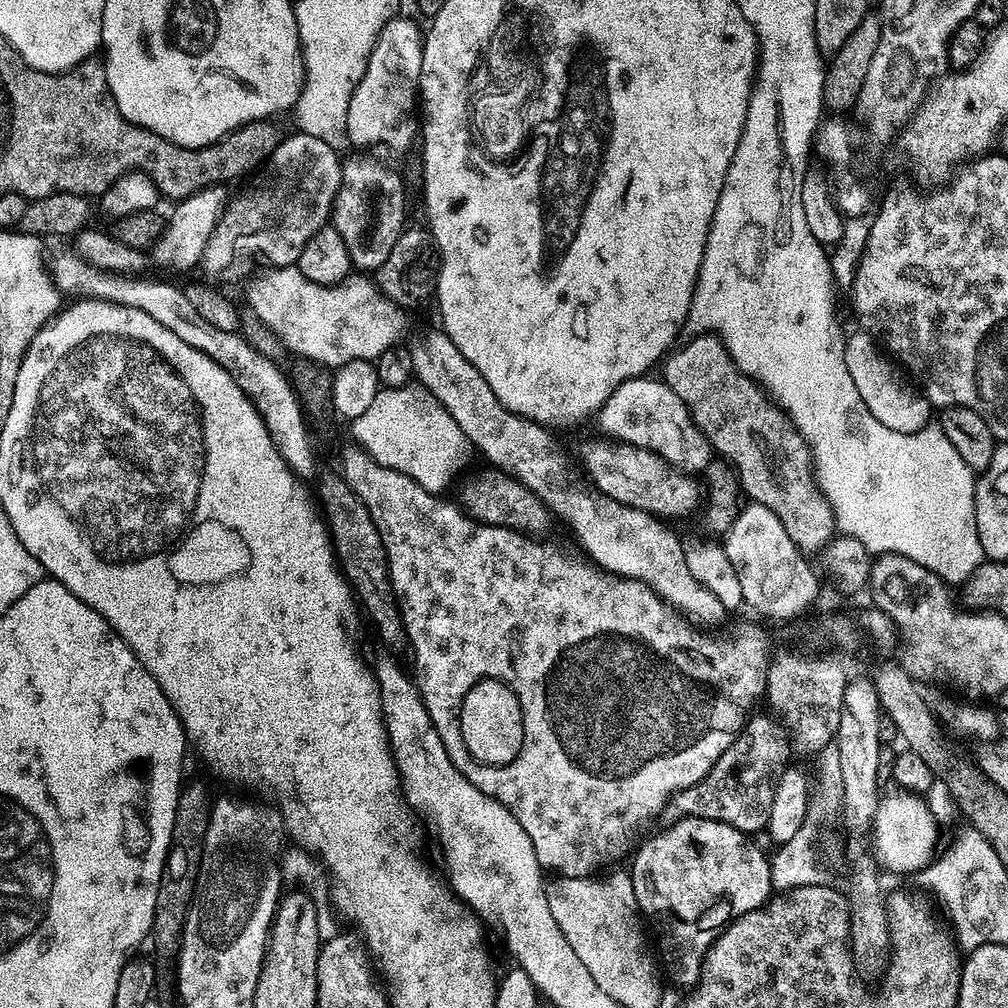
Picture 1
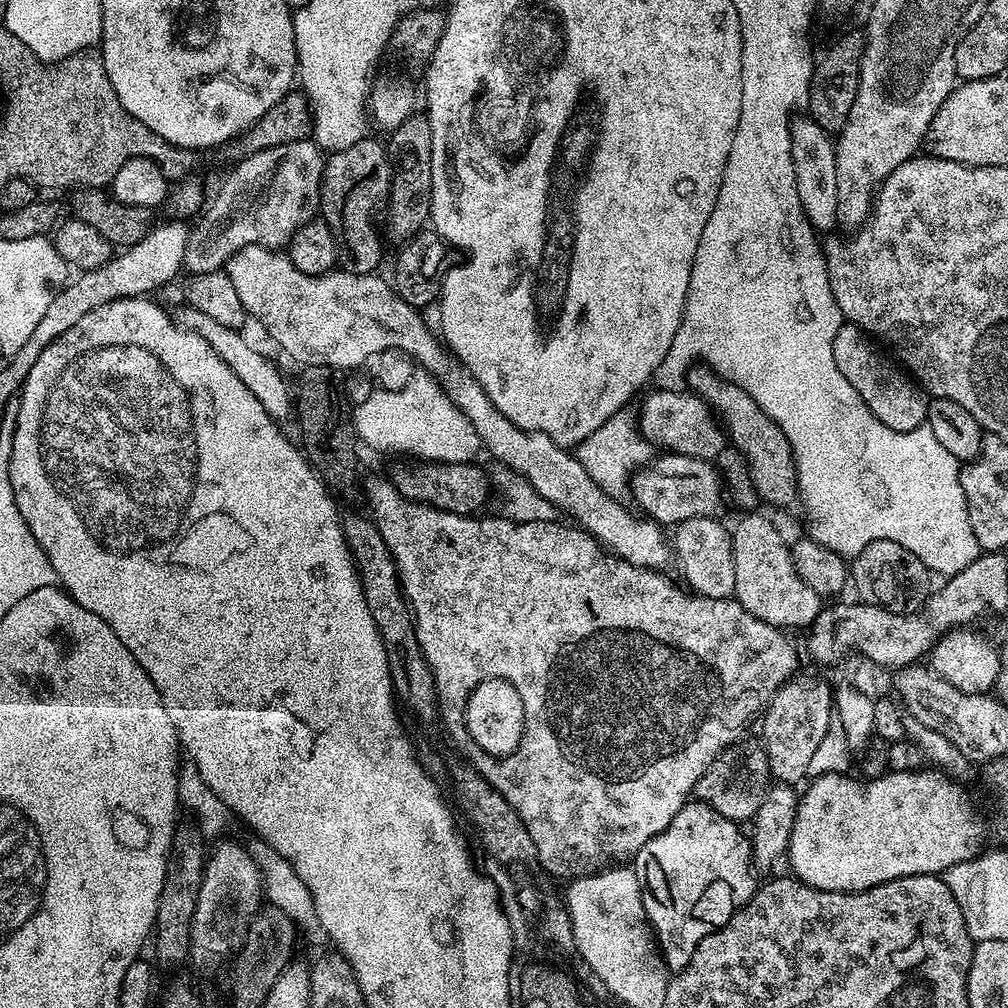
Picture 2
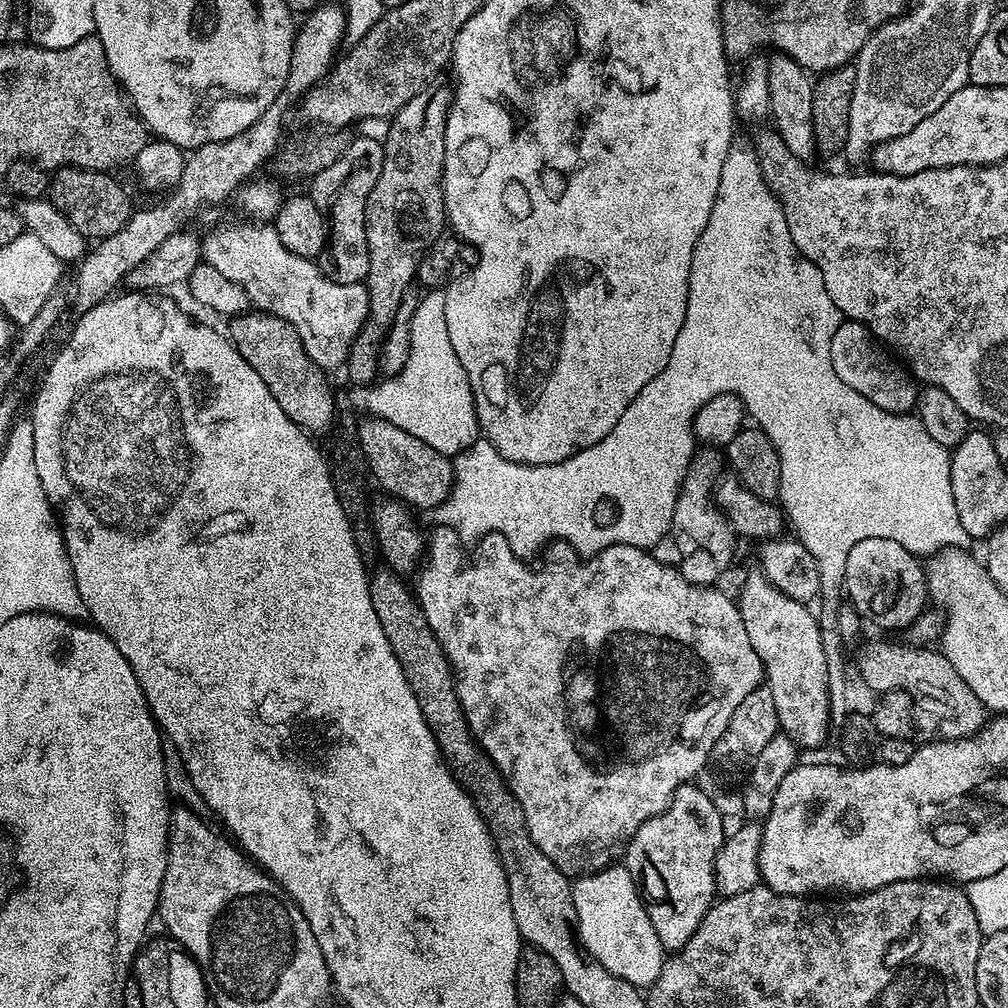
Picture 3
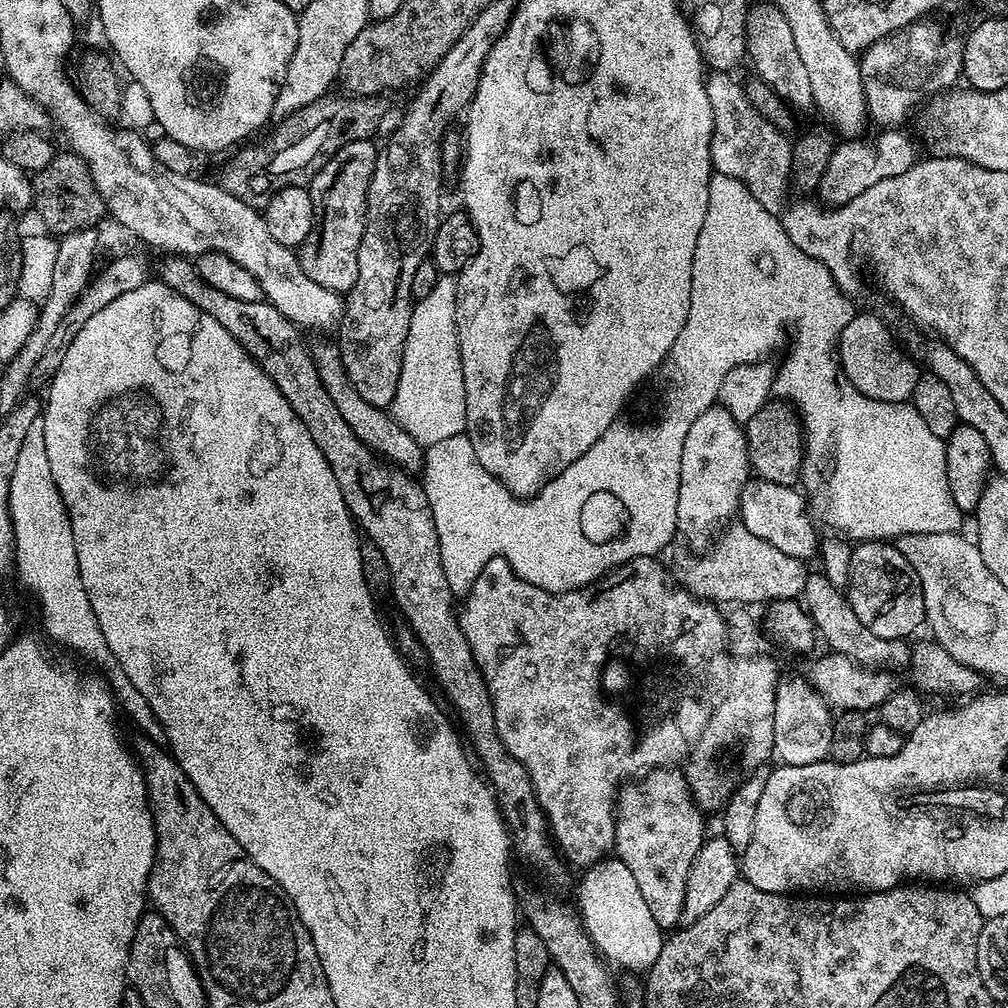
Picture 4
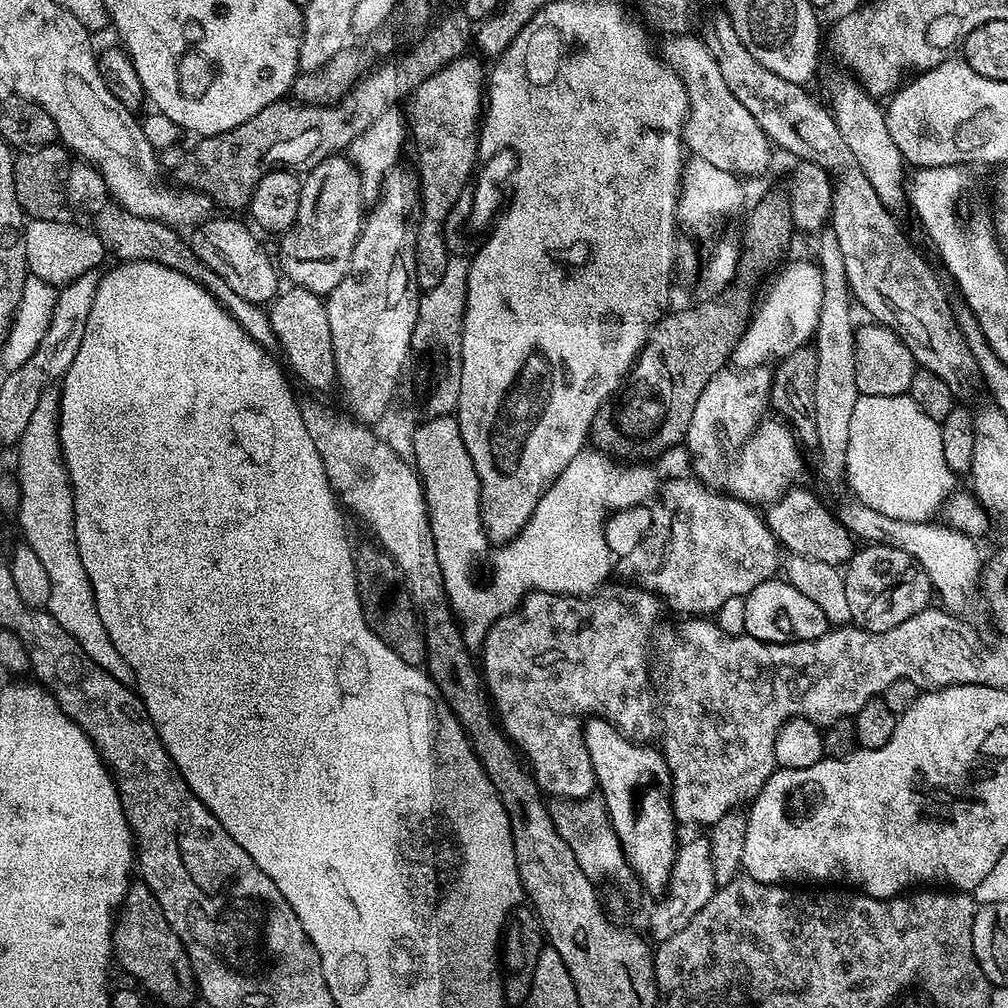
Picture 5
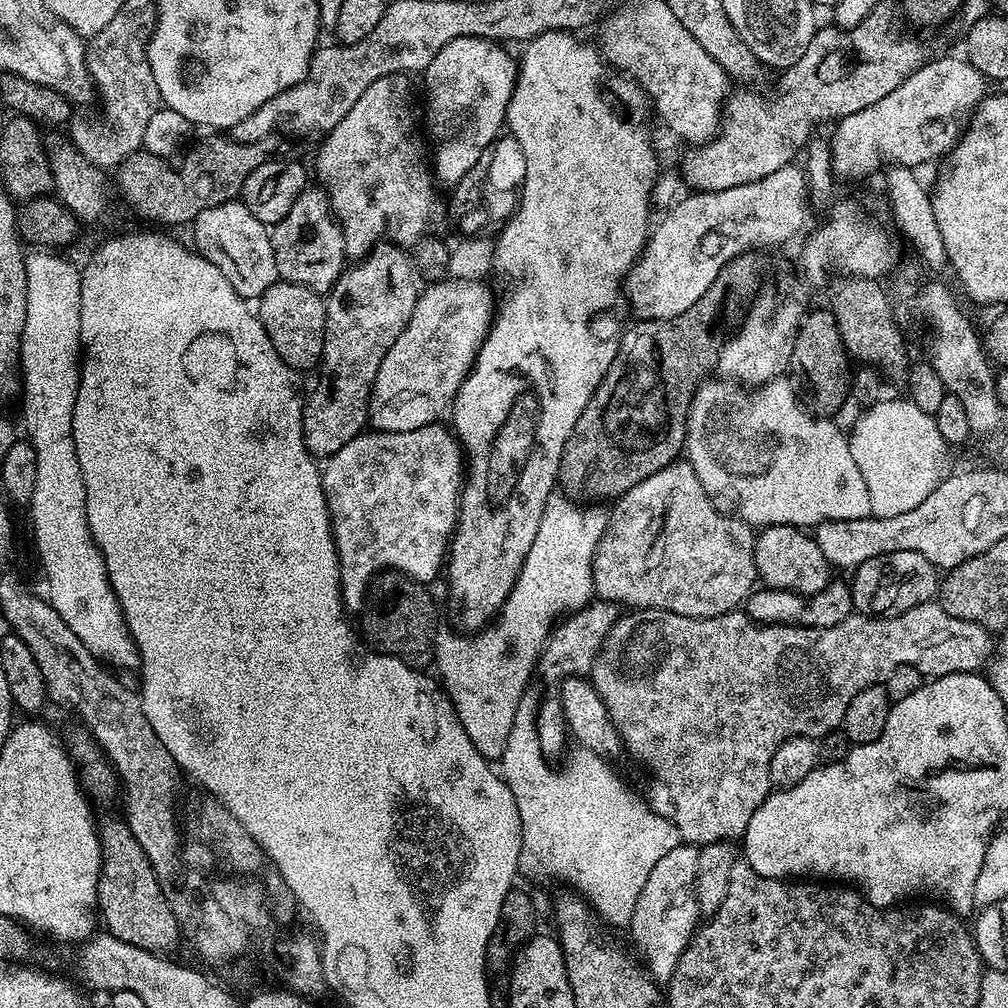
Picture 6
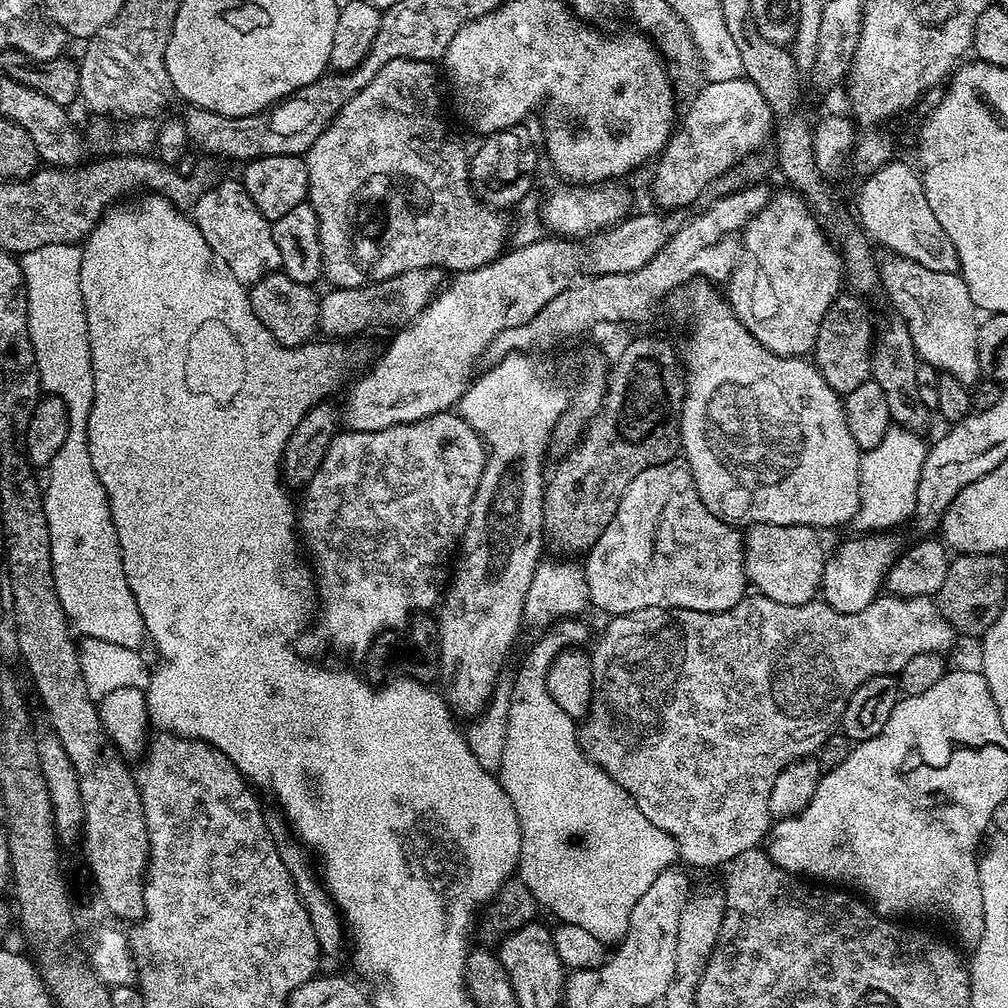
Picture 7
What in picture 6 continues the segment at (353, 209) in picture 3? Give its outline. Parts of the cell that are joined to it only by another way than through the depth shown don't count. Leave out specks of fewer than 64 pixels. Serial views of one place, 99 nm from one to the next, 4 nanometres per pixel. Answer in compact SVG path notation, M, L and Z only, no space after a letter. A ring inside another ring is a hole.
M309 186L302 194L298 194L286 218L271 225L270 235L274 246L274 262L280 271L279 279L306 286L321 294L332 291L336 280L344 273L346 253L340 222L332 212L332 203L323 187Z

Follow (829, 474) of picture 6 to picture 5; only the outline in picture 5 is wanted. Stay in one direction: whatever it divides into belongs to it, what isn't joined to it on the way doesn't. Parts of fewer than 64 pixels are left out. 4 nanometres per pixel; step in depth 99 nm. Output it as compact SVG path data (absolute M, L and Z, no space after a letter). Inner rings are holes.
M771 418L761 420L760 427L752 433L748 443L743 445L739 453L740 476L732 474L726 480L727 491L731 495L753 506L767 506L774 503L781 494L799 481L796 479L804 472L804 460L800 457L802 448L796 439L796 433L787 423L776 420ZM852 502L849 508L839 510L838 519L848 527L848 531L857 541L885 544L894 550L910 554L910 558L914 558L920 569L930 578L933 593L938 600L940 596L939 603L948 612L960 614L967 606L968 599L977 595L982 575L982 559L980 560L980 552L976 549L977 541L973 537L938 522L909 524L898 518L886 518L886 514L878 514L878 510L870 510L859 502Z

